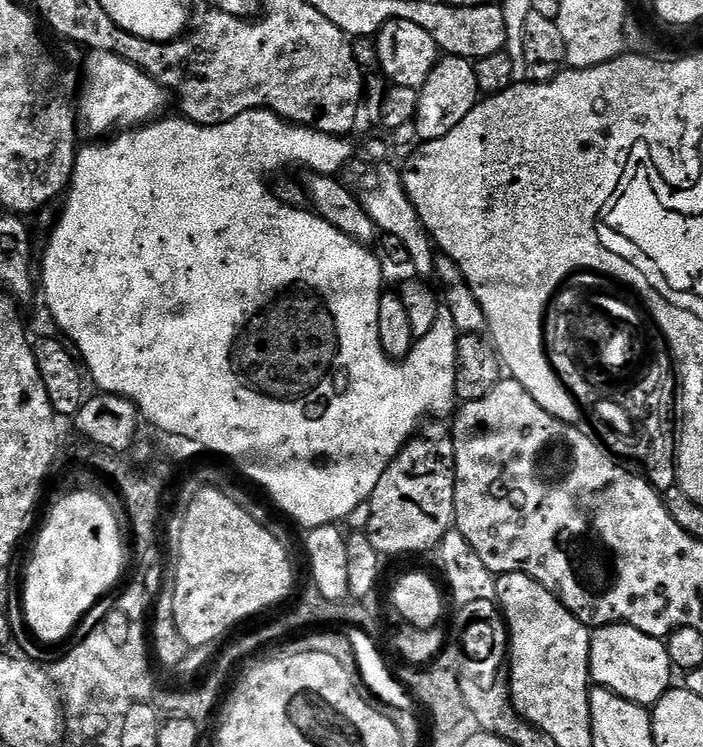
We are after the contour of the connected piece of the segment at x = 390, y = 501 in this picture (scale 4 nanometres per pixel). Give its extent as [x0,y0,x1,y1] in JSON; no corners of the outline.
[366,422,456,557]

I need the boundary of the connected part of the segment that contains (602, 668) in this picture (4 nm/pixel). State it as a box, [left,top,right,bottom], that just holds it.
[588,624,674,706]

